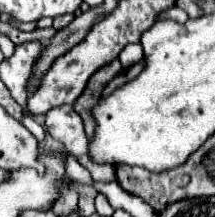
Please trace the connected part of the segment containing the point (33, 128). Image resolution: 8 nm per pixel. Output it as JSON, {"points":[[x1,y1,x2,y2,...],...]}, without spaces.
{"points":[[24,114,22,124,35,136,38,142,41,142,45,137,45,130,37,124,30,115]]}

